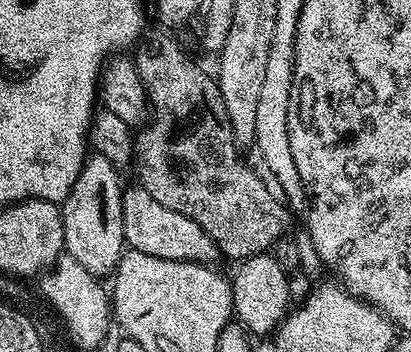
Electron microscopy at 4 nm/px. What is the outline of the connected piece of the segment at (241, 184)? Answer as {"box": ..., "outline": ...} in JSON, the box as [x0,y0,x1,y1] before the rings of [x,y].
{"box":[132,32,292,262],"outline":[[[154,32],[149,36],[150,33],[137,45],[136,51],[132,56],[134,68],[140,76],[140,82],[144,82],[144,90],[148,101],[148,119],[141,131],[134,137],[134,159],[132,164],[135,169],[138,167],[137,183],[160,205],[196,222],[204,230],[205,234],[212,238],[212,242],[216,242],[219,253],[223,257],[227,256],[228,259],[234,260],[233,262],[241,262],[247,260],[250,256],[261,256],[269,253],[273,249],[275,242],[291,231],[290,220],[292,220],[292,216],[287,209],[287,205],[283,201],[272,198],[272,194],[268,194],[268,189],[264,187],[264,182],[260,182],[260,178],[256,178],[254,169],[250,167],[244,156],[242,160],[240,154],[242,152],[234,141],[232,124],[229,122],[228,111],[224,108],[224,99],[221,98],[217,79],[211,73],[209,76],[172,37],[165,36],[162,32]]]}

